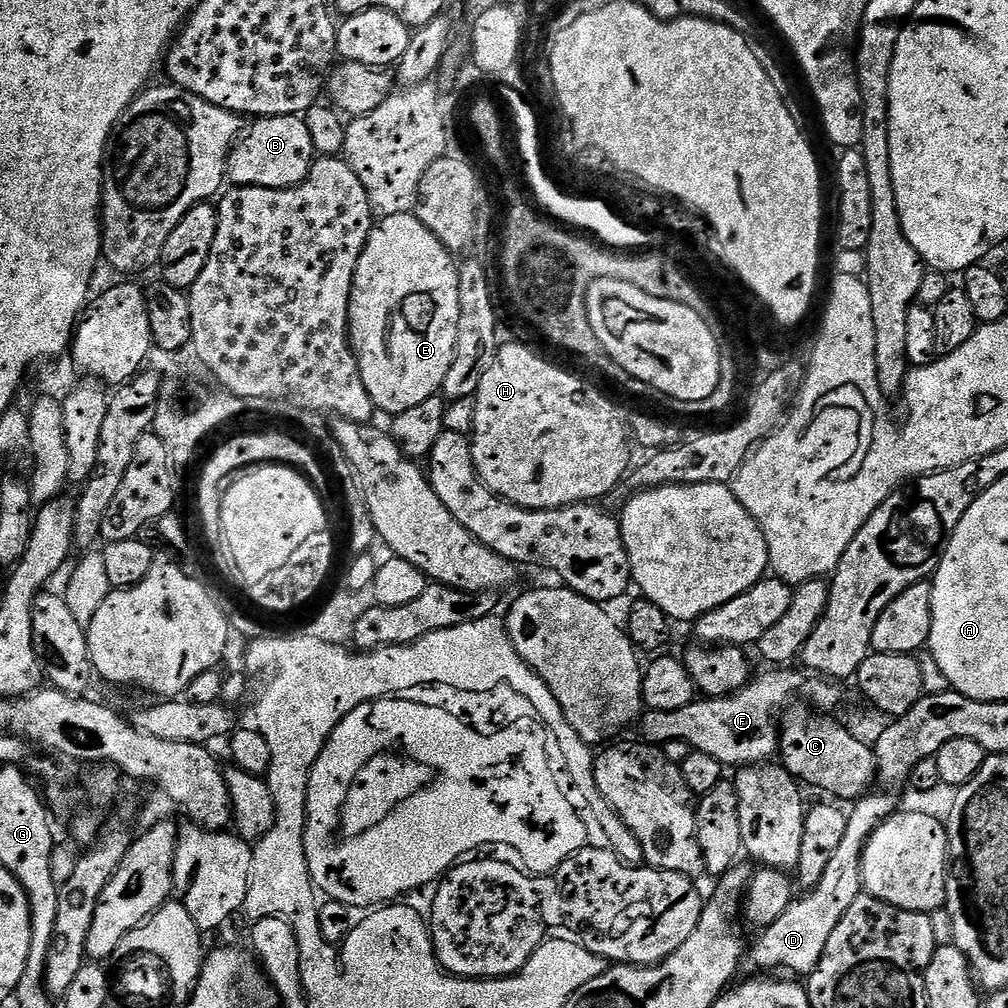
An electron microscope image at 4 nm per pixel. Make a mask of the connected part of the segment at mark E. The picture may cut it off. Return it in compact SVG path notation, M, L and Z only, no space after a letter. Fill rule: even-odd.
M398 214L377 219L372 226L372 233L368 235L366 246L358 258L358 266L354 270L352 283L352 297L348 307L348 338L352 345L352 352L356 355L358 370L362 378L362 386L366 386L366 394L370 394L373 409L388 412L389 417L402 414L402 410L410 410L413 406L426 402L426 398L437 395L446 382L446 374L450 370L450 362L454 362L454 346L458 342L458 282L460 274L458 264L455 264L453 253L444 248L442 242L419 221L413 214Z

